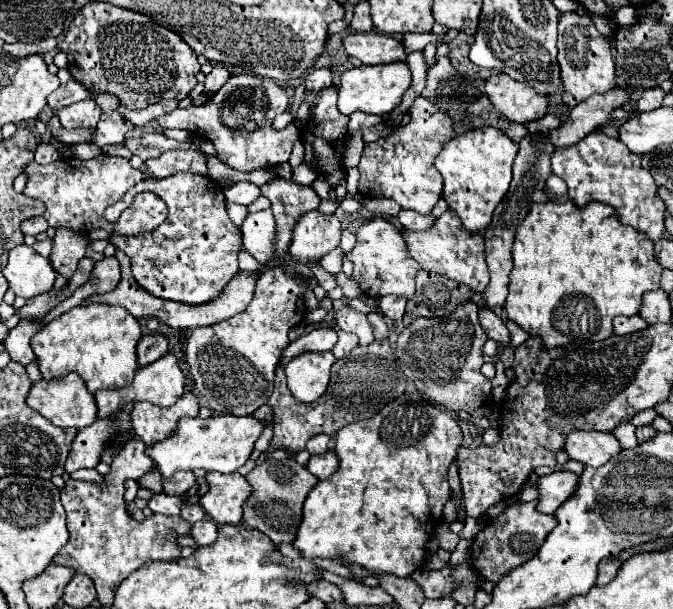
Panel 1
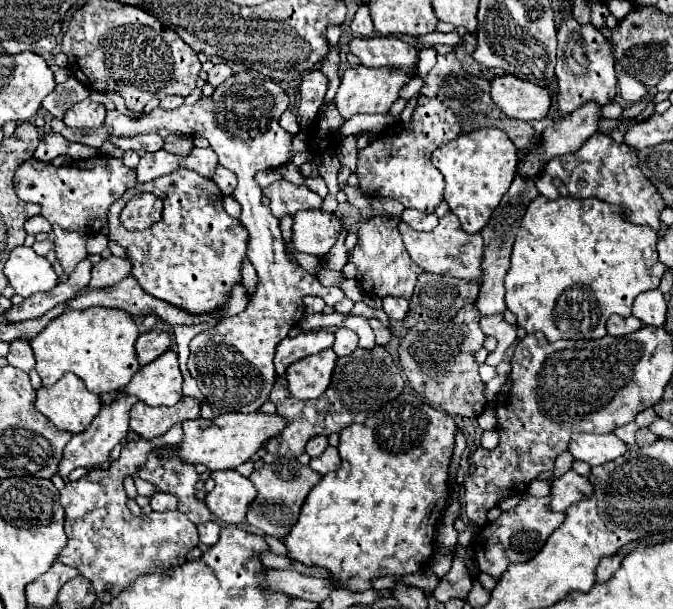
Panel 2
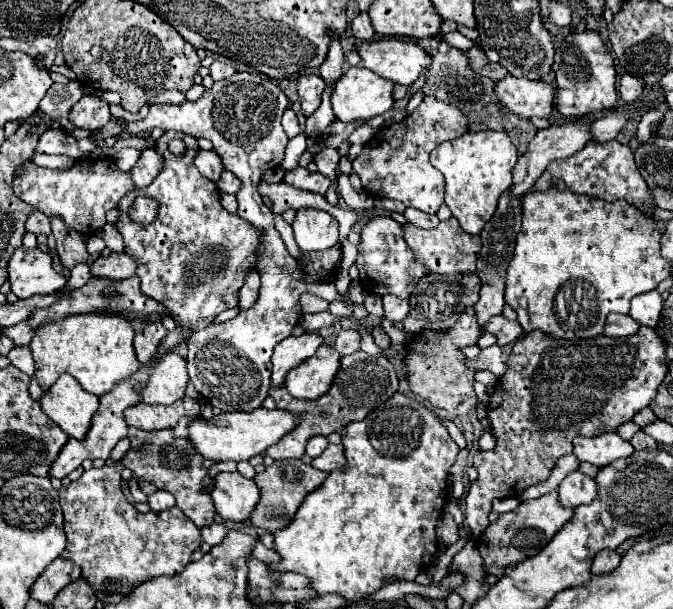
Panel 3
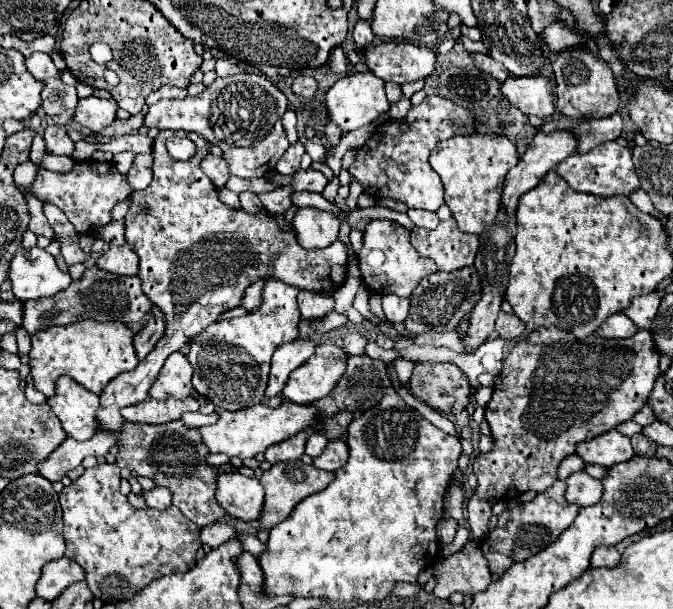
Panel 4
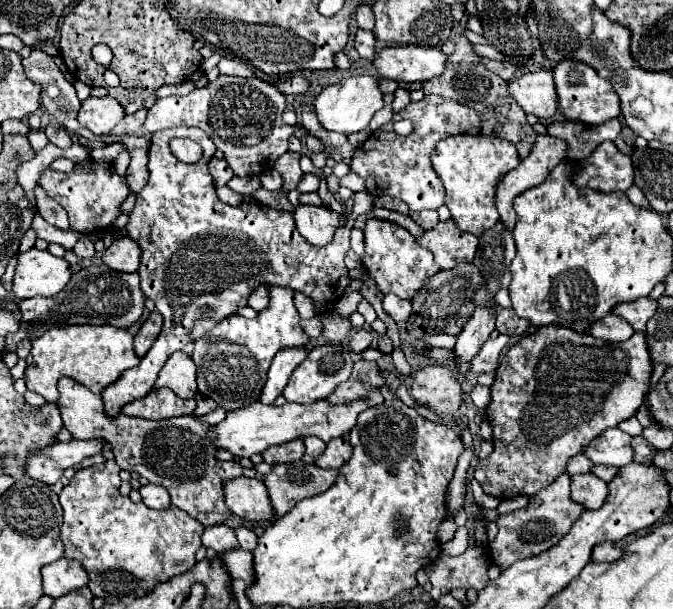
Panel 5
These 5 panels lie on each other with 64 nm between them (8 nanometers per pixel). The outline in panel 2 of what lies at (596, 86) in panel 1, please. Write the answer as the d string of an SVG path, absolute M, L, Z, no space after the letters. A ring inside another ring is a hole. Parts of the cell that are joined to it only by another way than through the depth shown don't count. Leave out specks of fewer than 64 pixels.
M566 18L558 26L558 106L564 114L574 112L578 106L596 100L598 104L608 104L616 96L616 72L614 72L614 52L606 36L592 24L580 24L576 18Z

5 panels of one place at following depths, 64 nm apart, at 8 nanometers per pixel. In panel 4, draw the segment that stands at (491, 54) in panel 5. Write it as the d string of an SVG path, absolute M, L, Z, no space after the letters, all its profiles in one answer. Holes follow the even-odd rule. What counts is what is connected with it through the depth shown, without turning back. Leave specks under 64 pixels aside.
M462 34L456 38L456 42L462 44L466 52L482 52L482 54L488 54L488 48L482 42L474 42L474 40L470 40L470 38L462 36Z

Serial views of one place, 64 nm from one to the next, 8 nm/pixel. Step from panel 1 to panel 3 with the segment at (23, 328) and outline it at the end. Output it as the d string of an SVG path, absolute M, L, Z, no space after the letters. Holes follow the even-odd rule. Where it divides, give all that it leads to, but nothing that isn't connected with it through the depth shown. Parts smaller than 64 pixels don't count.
M14 346L10 352L8 352L8 358L10 362L24 370L30 378L34 376L34 360L32 360L32 354L30 354L30 348L28 346Z

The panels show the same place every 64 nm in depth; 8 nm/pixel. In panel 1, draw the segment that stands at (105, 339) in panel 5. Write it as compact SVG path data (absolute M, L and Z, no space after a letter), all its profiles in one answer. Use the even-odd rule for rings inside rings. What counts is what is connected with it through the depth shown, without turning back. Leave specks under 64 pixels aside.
M88 304L78 306L46 324L32 336L32 348L44 378L78 372L90 392L102 388L124 388L138 370L136 344L142 336L140 322L120 306Z

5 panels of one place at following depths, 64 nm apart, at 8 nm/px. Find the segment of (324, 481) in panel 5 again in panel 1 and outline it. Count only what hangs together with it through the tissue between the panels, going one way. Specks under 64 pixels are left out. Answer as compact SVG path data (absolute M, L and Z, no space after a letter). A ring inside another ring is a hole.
M290 456L286 460L264 460L246 476L246 480L252 486L252 496L248 496L244 502L242 522L248 528L264 532L274 544L294 542L298 526L302 522L302 504L308 492L316 486L318 478Z

